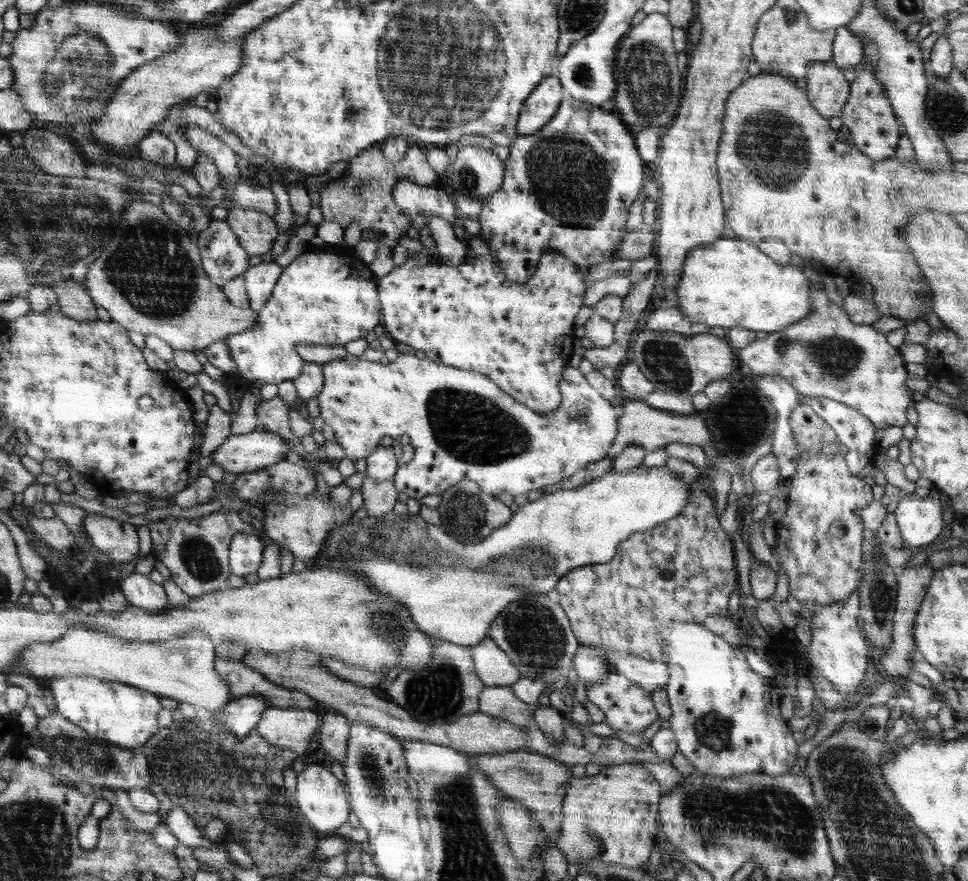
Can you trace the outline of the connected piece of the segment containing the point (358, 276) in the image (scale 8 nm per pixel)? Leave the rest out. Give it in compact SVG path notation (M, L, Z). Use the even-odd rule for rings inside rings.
M302 254L281 272L270 298L258 313L256 325L241 334L229 335L226 340L228 351L243 378L255 386L278 384L283 380L300 376L305 361L299 355L298 346L322 345L343 346L353 340L370 338L372 330L380 324L381 301L376 290L376 276L355 254L338 256L338 254Z

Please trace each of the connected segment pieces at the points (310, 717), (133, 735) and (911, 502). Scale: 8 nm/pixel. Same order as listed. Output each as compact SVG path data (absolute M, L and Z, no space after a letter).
M269 707L255 730L272 745L302 756L316 742L320 721L320 711Z
M62 676L48 680L46 686L51 708L96 739L104 739L122 749L138 750L156 735L156 718L163 702L155 693L96 676Z
M934 494L927 497L906 495L898 502L894 514L901 537L908 542L909 549L932 544L942 532L943 508Z

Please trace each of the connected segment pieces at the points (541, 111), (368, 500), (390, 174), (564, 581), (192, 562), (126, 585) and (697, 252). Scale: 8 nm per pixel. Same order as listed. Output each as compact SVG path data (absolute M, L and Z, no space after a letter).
M554 74L535 89L536 92L531 92L532 100L528 100L528 108L524 108L524 116L519 116L519 135L530 135L542 130L554 118L566 97L561 80Z
M366 476L361 486L361 492L363 506L366 507L367 514L371 517L381 517L392 511L398 499L398 491L393 479L377 481Z
M416 142L405 151L402 160L389 162L382 149L370 146L358 156L349 159L348 169L336 180L326 178L320 190L320 203L316 217L322 222L338 222L345 230L350 224L358 224L364 239L374 238L377 246L386 246L393 251L406 238L412 219L406 217L392 199L392 190L400 180L408 180L419 186L434 185L439 181L437 172L426 160L426 143Z
M696 481L692 486L694 491L691 492L690 502L686 508L682 510L682 514L676 515L674 519L667 522L660 523L650 531L635 532L630 536L630 540L624 540L620 543L620 556L616 556L616 560L610 560L606 564L591 564L583 567L575 568L574 571L567 572L562 579L558 580L556 592L559 594L558 604L563 608L566 616L569 618L572 632L579 640L580 644L595 644L602 648L618 651L624 654L639 656L644 659L653 659L654 661L668 662L670 660L670 640L666 640L666 626L672 622L696 622L696 624L703 624L705 619L711 616L728 616L728 596L737 590L736 582L738 582L738 574L736 574L736 564L734 564L734 548L730 544L729 534L723 528L720 528L720 522L716 518L716 504L714 499L710 500L704 484Z
M235 510L215 511L198 518L176 518L170 515L147 524L151 534L152 553L168 568L171 579L189 597L226 589L231 573L231 540L239 532L254 533L250 523L242 522Z
M130 573L120 580L118 586L130 605L152 611L154 614L170 610L168 606L171 604L163 585L152 581L149 575Z
M723 238L716 243L708 244L706 247L695 248L688 255L686 264L688 272L684 272L684 284L679 284L678 290L669 299L670 304L678 304L686 320L690 322L702 322L708 326L742 326L748 330L757 332L774 332L784 330L788 326L807 319L814 312L812 305L811 286L806 286L806 276L798 266L778 264L772 261L766 253L762 253L756 245L748 240L736 238Z

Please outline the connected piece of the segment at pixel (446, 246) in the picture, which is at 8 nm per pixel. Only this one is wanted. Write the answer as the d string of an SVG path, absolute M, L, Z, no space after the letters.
M434 216L428 218L426 228L432 234L434 248L438 250L440 261L458 267L466 261L468 237L464 240L458 239L453 232L453 226L454 224Z

